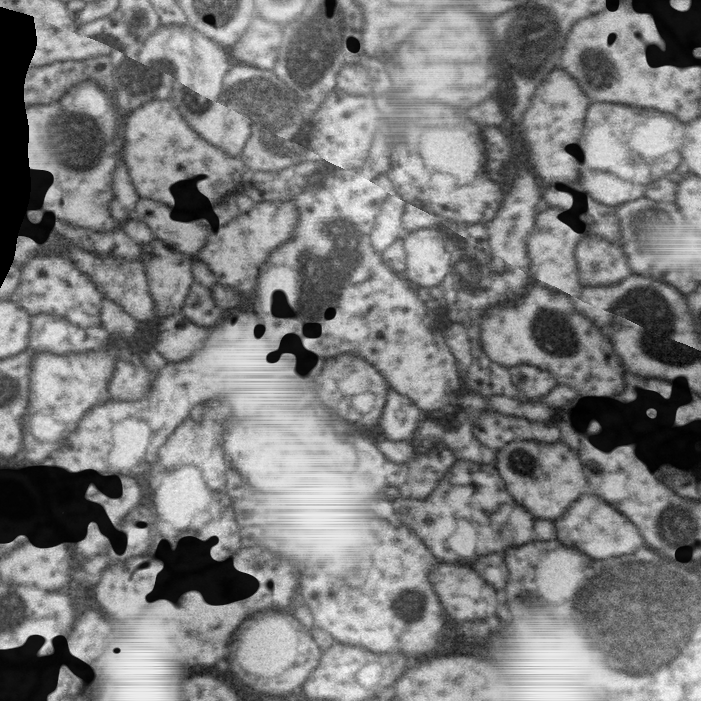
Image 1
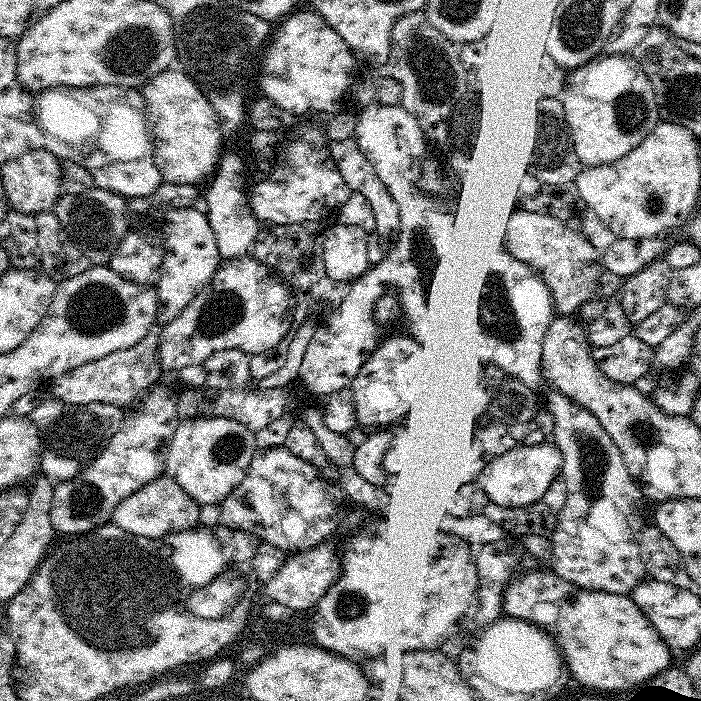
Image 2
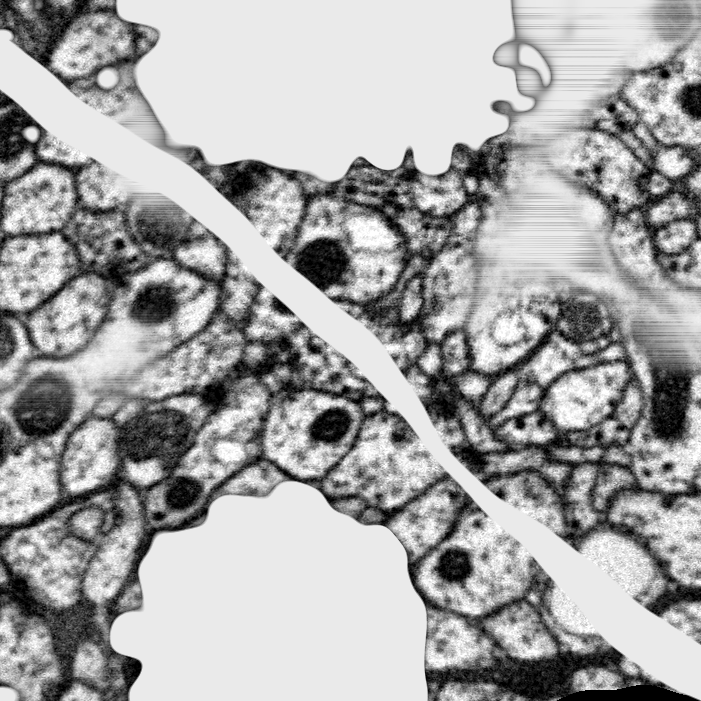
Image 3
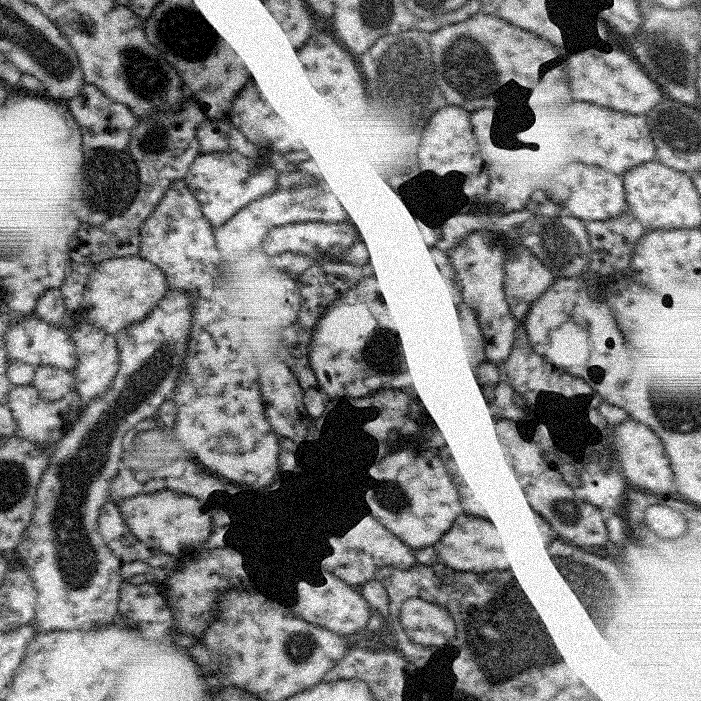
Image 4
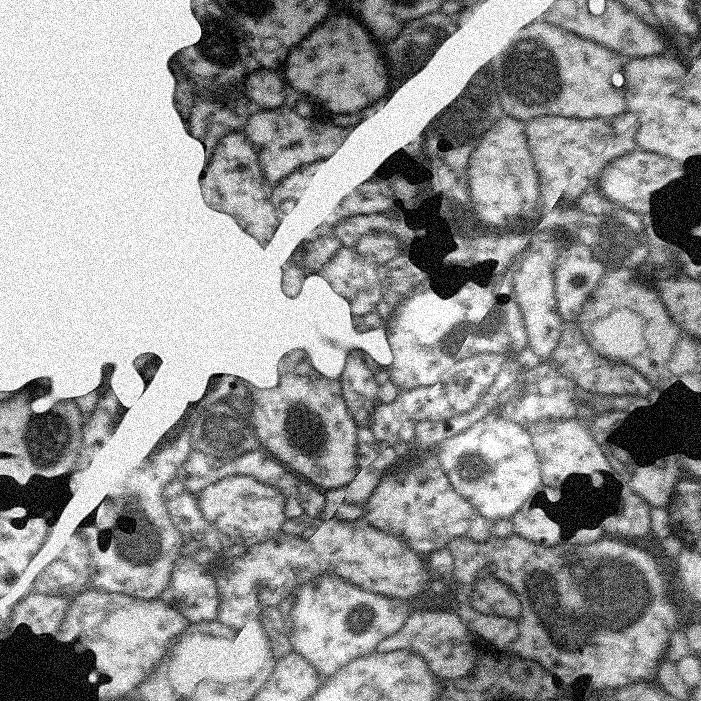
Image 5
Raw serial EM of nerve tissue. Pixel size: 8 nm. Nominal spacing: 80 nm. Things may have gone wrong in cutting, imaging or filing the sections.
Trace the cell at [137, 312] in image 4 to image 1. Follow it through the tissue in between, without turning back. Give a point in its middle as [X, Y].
[236, 253]

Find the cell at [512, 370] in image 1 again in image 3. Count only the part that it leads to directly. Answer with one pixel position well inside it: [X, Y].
[321, 359]

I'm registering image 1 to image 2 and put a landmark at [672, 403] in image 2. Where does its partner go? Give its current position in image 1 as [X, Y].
[120, 381]

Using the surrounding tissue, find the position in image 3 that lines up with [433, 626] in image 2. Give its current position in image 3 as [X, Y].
[515, 574]

